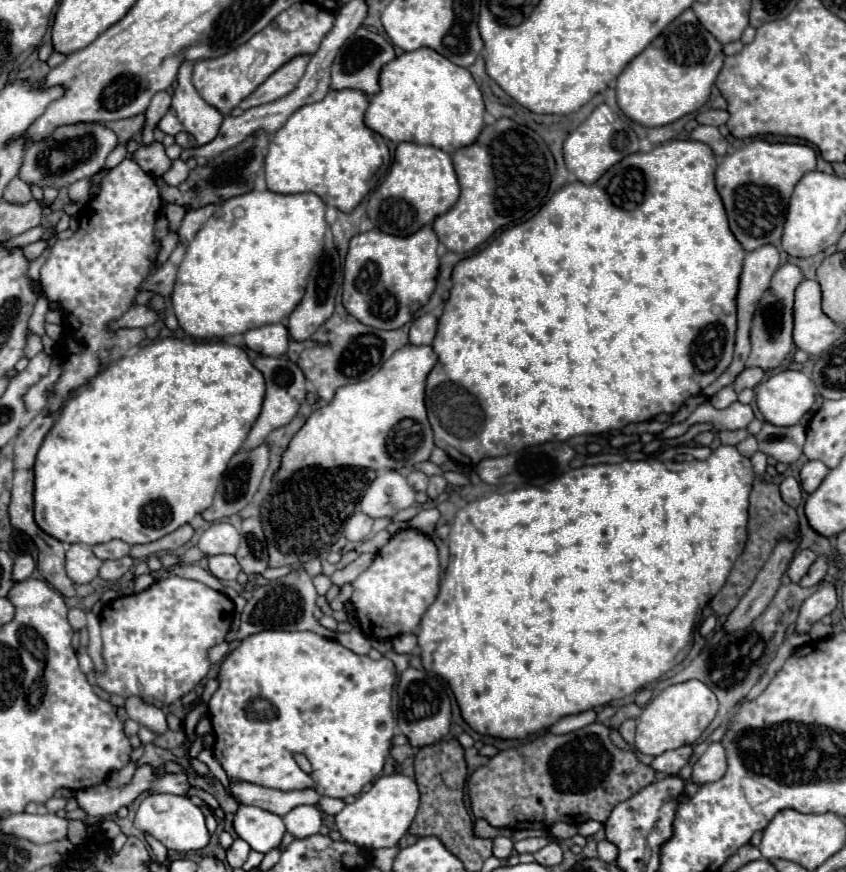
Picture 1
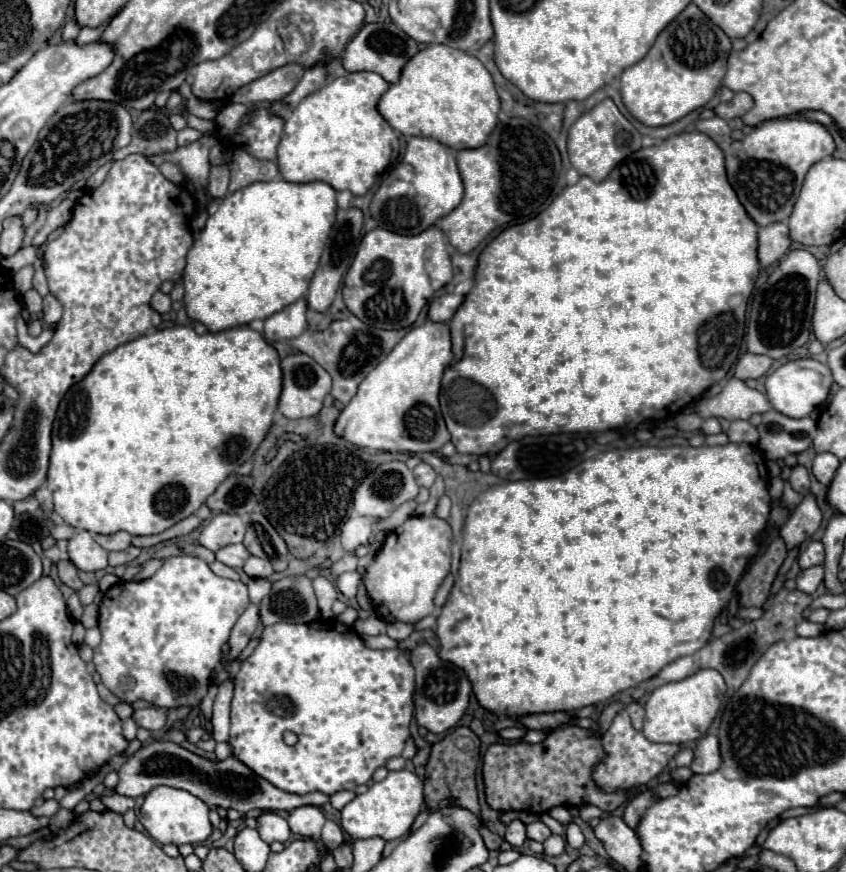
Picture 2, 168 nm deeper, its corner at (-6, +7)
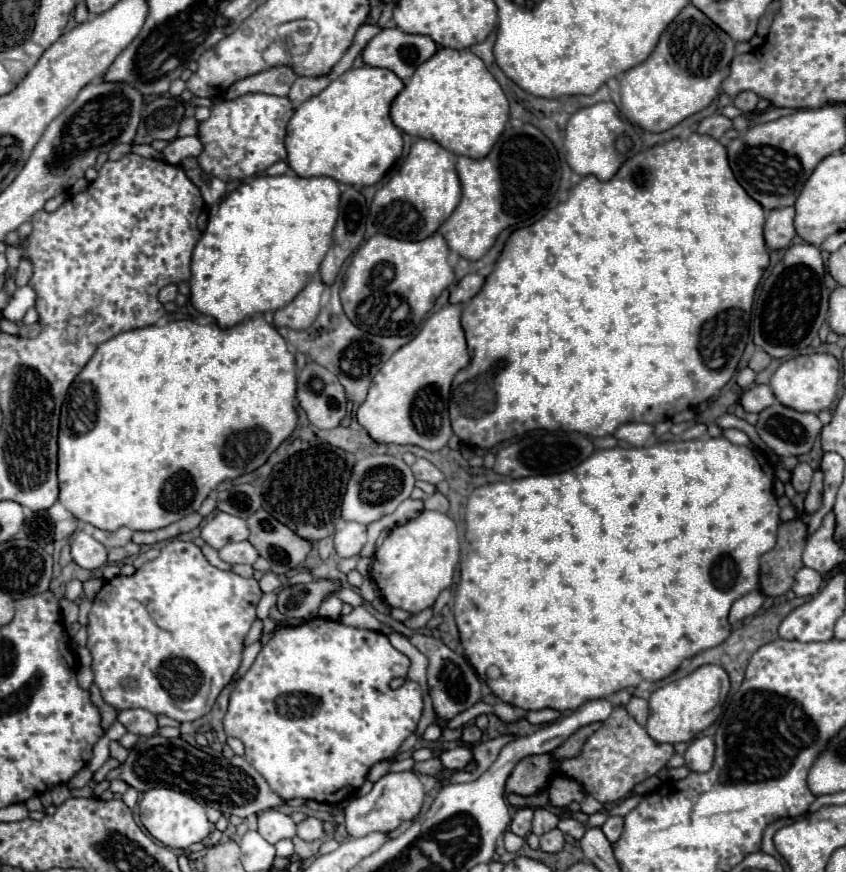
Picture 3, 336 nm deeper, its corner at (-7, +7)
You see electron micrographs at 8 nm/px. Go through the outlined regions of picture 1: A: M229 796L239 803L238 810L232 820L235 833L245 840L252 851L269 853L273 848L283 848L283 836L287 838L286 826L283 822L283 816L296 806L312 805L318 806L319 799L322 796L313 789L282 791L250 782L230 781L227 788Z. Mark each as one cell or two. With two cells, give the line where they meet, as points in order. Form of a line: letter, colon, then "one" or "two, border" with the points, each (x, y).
A: two, border (239, 805), (241, 803), (256, 805), (282, 817)

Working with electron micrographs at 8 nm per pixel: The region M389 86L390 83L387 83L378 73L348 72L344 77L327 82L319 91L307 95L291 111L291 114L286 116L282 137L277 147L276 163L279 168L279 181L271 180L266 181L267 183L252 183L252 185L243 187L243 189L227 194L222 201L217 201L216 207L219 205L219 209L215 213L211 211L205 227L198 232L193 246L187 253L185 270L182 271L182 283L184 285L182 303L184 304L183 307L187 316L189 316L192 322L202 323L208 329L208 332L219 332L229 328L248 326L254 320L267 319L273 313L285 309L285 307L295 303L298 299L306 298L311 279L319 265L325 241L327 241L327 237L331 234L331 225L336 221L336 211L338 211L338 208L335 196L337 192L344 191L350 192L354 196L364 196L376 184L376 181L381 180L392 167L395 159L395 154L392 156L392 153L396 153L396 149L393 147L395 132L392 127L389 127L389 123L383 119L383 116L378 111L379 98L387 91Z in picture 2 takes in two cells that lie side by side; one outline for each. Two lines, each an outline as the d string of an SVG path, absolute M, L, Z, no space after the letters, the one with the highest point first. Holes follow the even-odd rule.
M348 72L307 95L295 109L284 119L282 137L277 147L276 163L280 178L290 183L312 183L323 181L331 185L335 191L350 192L354 196L364 196L370 188L381 180L391 169L396 149L393 147L395 132L378 111L379 98L387 91L387 83L371 72Z
M278 178L278 180L266 181L267 183L252 183L252 185L243 187L243 189L227 194L222 201L217 201L216 207L219 205L219 209L215 213L211 211L205 227L198 232L193 246L187 253L185 270L182 271L182 283L184 285L183 307L190 320L202 323L208 329L208 332L219 332L229 328L248 326L254 320L267 319L273 313L285 309L285 307L295 303L298 299L306 298L311 279L319 265L325 241L331 234L331 225L336 221L338 208L335 196L338 191L335 191L331 185L327 185L323 181L290 183L282 178Z

